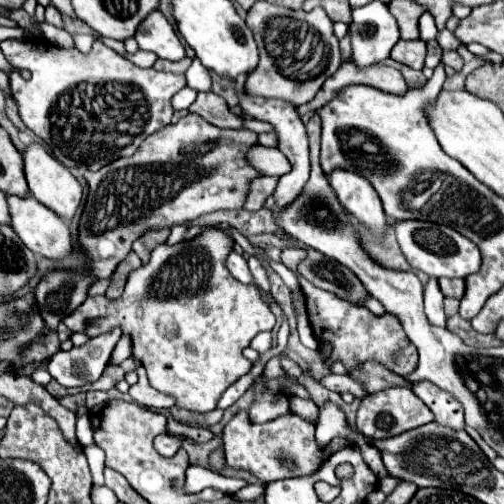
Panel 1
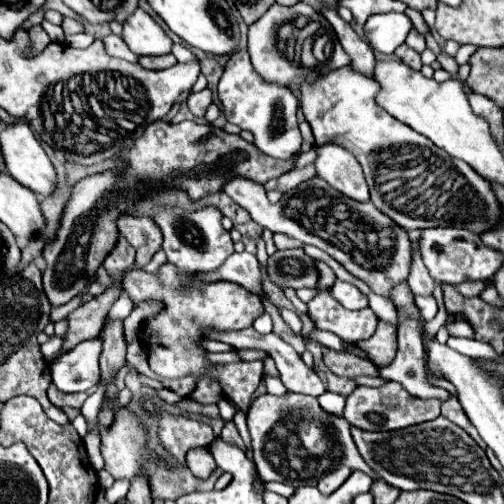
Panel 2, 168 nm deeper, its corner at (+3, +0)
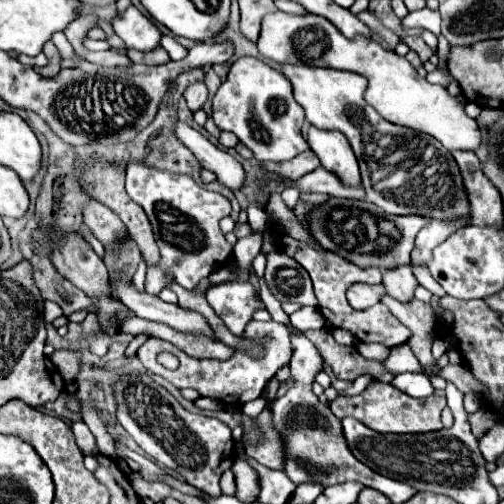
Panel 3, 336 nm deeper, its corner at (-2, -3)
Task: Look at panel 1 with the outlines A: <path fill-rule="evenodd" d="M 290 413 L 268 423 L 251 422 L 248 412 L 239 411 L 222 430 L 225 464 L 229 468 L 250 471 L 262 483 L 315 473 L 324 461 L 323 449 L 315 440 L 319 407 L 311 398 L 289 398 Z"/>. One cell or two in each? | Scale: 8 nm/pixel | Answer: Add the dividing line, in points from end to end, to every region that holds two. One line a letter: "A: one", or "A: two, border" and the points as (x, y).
A: two, border (290, 412), (295, 412), (315, 426)

